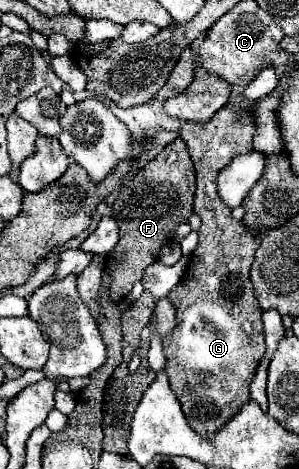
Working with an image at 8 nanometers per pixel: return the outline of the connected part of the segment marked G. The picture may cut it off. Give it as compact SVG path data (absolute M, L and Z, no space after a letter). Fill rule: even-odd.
M231 105L221 107L207 123L183 123L181 139L197 171L195 213L201 217L199 245L191 255L189 267L175 289L167 295L177 311L175 329L165 335L165 371L189 425L203 437L225 425L249 397L253 373L265 355L265 335L261 307L249 277L255 249L261 239L231 219L231 209L217 193L217 173L237 155L249 153L255 133L253 117L237 119Z

